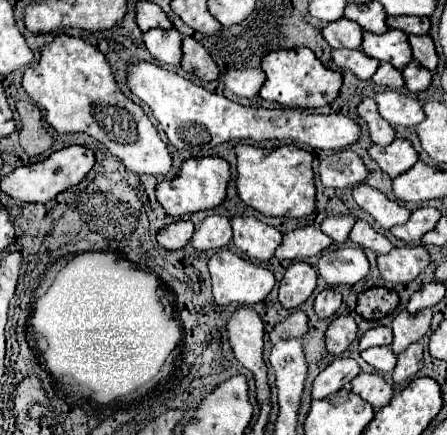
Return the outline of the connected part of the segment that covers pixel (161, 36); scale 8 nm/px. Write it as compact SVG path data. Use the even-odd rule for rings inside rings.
M148 30L144 34L144 44L156 62L164 66L180 66L182 62L182 36L178 30Z

